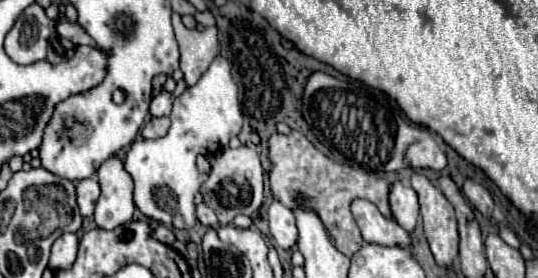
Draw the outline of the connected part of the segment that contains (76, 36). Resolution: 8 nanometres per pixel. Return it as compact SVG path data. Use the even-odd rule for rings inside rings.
M65 17L57 19L57 33L71 39L75 45L95 45L79 23L69 23Z

